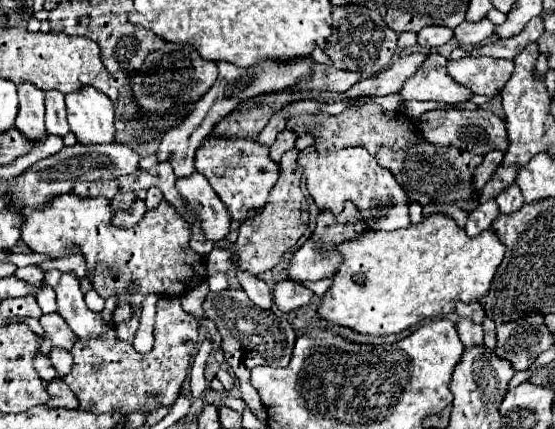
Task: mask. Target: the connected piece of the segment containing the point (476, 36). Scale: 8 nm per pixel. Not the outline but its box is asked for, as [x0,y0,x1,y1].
[454,19,494,47]

